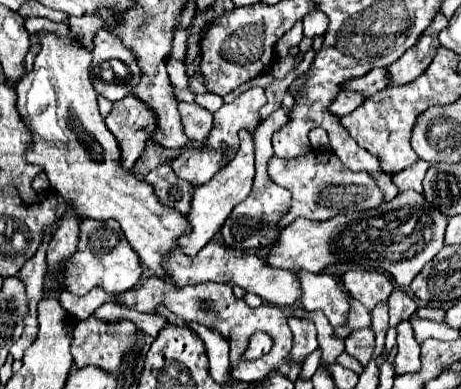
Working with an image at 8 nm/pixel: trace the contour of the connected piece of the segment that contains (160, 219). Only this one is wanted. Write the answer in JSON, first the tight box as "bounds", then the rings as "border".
{"bounds":[17,34,189,280],"border":[[[35,34],[41,42],[41,52],[35,58],[35,68],[17,84],[17,112],[25,122],[27,130],[31,132],[31,146],[27,146],[25,158],[29,164],[43,166],[51,188],[63,196],[67,202],[77,206],[77,212],[83,218],[95,220],[117,220],[121,230],[125,232],[131,248],[137,252],[141,262],[155,272],[155,276],[169,280],[169,272],[163,266],[165,254],[177,248],[177,238],[181,234],[189,234],[189,220],[179,210],[171,210],[165,206],[153,186],[141,180],[135,172],[125,170],[121,166],[121,148],[119,142],[113,138],[105,120],[99,112],[97,104],[97,90],[91,80],[91,52],[79,48],[73,38],[57,38],[53,34]]]}

